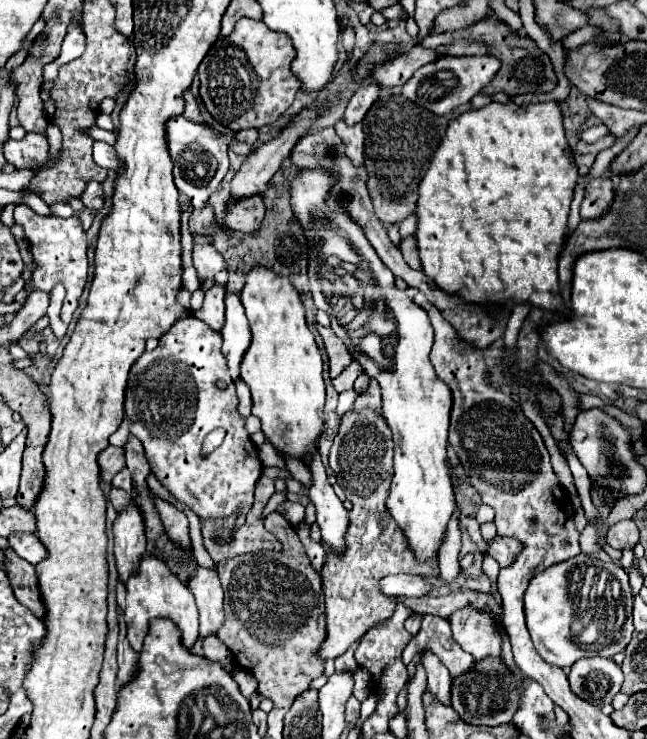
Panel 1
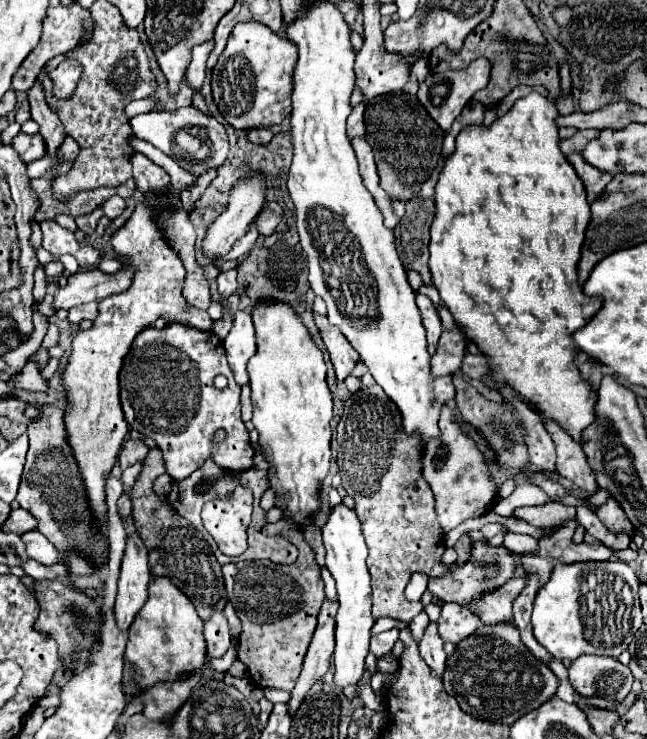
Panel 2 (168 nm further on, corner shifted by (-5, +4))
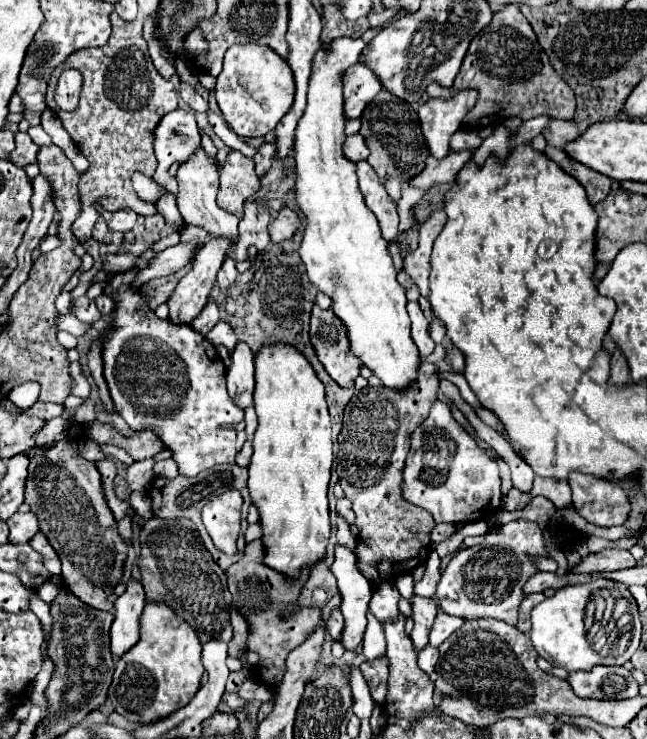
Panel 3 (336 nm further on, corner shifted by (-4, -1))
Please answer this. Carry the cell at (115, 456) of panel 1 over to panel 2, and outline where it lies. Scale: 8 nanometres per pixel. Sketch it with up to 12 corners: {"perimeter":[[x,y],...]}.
{"perimeter":[[142,438],[128,440],[120,452],[120,468],[142,462],[150,448]]}

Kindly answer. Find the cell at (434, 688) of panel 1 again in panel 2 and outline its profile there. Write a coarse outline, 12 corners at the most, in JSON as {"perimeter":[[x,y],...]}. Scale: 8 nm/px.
{"perimeter":[[430,622],[418,642],[422,660],[442,676],[446,652],[438,624]]}

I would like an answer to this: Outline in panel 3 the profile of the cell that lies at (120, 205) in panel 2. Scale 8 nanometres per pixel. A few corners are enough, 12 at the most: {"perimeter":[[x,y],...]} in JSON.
{"perimeter":[[100,205],[96,209],[103,215],[111,231],[127,233],[133,229],[137,213],[121,209],[109,213]]}

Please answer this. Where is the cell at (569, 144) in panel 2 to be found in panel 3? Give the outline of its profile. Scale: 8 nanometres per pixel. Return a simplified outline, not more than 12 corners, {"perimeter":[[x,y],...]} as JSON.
{"perimeter":[[555,119],[543,135],[563,149],[581,135],[573,121]]}

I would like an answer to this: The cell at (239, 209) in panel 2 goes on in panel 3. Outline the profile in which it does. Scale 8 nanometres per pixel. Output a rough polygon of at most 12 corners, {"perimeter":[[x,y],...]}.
{"perimeter":[[209,237],[167,301],[169,321],[199,315],[233,241]]}

